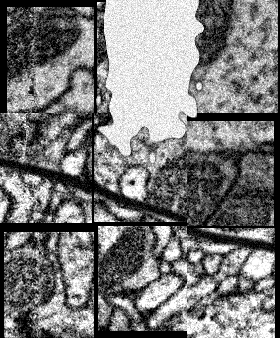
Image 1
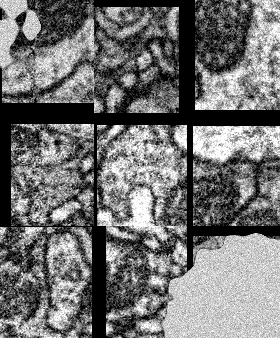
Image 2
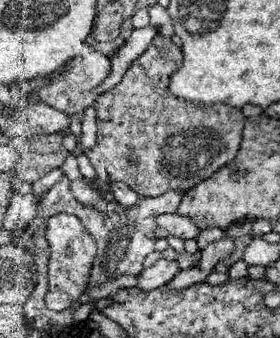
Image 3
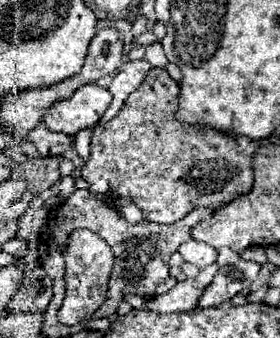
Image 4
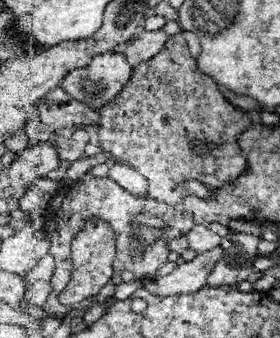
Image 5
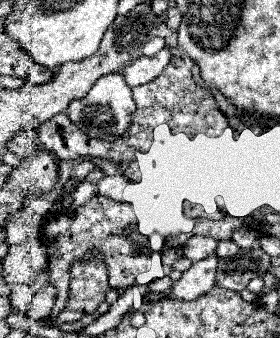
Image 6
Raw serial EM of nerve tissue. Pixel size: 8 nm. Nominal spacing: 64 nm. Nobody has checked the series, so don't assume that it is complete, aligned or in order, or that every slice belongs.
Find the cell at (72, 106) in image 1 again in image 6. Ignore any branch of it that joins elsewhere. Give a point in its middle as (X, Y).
(106, 113)

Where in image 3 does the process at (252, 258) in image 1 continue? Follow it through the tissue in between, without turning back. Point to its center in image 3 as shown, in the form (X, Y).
(260, 253)

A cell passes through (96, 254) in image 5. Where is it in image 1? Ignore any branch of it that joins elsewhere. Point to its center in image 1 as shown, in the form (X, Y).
(78, 260)

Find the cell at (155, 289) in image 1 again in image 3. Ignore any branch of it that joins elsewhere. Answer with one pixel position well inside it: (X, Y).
(161, 272)

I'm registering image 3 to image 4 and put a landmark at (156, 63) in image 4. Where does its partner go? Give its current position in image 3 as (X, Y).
(161, 31)

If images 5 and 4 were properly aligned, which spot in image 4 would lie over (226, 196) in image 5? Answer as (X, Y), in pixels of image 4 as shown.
(236, 219)

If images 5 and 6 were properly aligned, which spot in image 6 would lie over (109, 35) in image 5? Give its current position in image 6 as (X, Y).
(108, 59)

